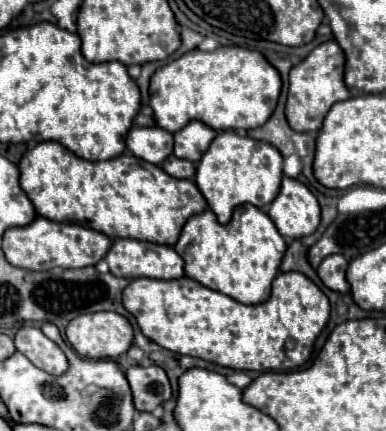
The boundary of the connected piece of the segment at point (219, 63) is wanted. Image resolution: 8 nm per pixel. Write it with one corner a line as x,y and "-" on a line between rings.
217,47
215,51
193,49
159,67
151,75
149,105
157,127
175,133
189,121
201,121
215,131
261,127
275,111
281,93
281,77
259,51
245,47

